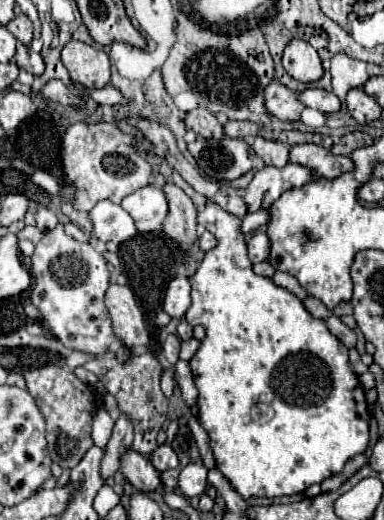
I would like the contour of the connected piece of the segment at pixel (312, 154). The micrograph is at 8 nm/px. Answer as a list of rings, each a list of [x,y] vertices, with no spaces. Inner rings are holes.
[[[300,143],[290,147],[290,161],[310,167],[316,175],[334,179],[342,173],[348,173],[354,169],[354,161],[348,155],[334,155],[332,151],[312,145],[312,143]]]

